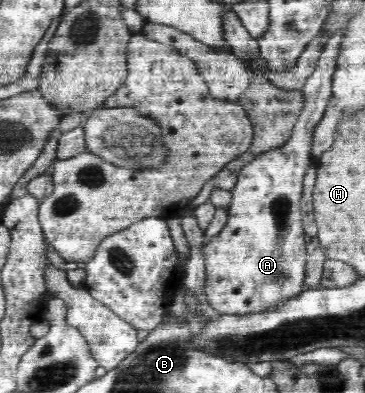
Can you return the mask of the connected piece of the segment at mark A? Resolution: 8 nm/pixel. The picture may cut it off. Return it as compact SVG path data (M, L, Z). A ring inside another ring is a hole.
M342 26L329 36L322 48L317 66L302 88L304 107L292 130L292 135L279 148L264 151L251 160L240 171L237 184L231 190L231 208L228 210L225 227L213 240L204 245L202 254L206 264L205 300L215 311L222 313L252 313L274 309L291 297L298 296L305 289L306 273L306 233L302 226L301 200L303 180L309 172L312 156L314 128L324 115L332 96L332 78L337 68L337 56L340 54L344 39L347 38L347 26Z

